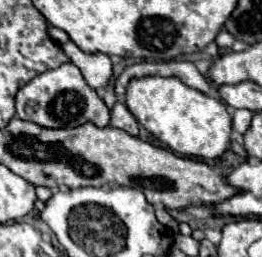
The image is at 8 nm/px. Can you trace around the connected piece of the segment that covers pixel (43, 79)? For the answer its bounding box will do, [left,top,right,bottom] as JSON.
[16,63,110,129]

